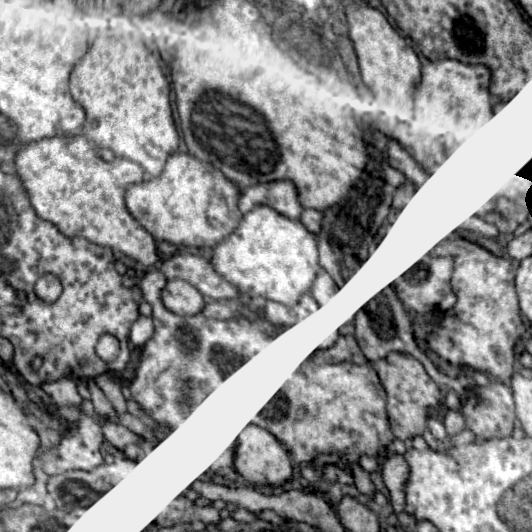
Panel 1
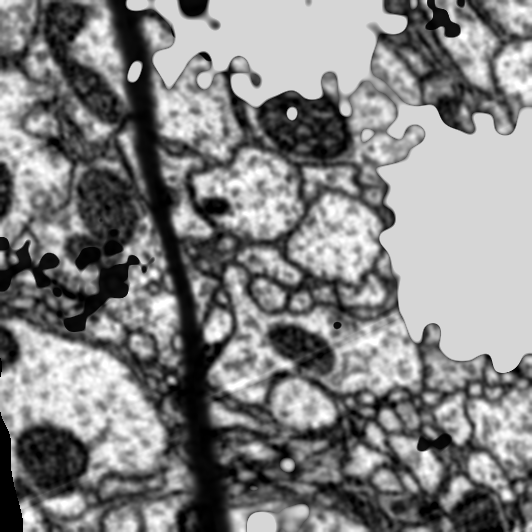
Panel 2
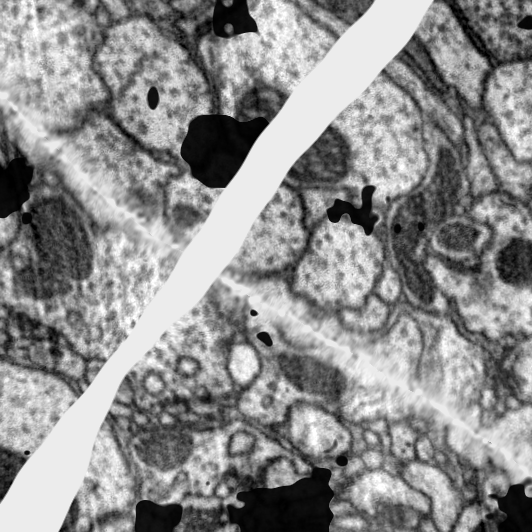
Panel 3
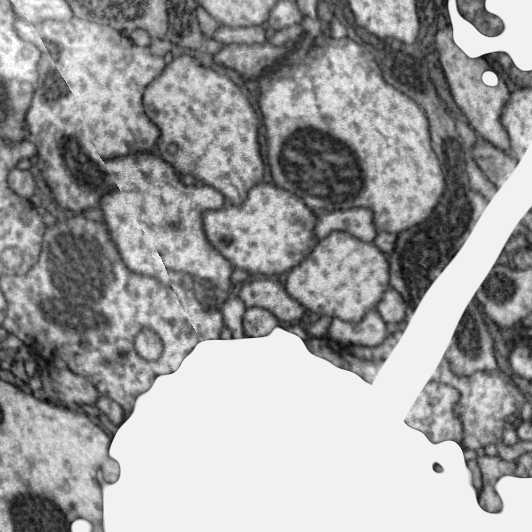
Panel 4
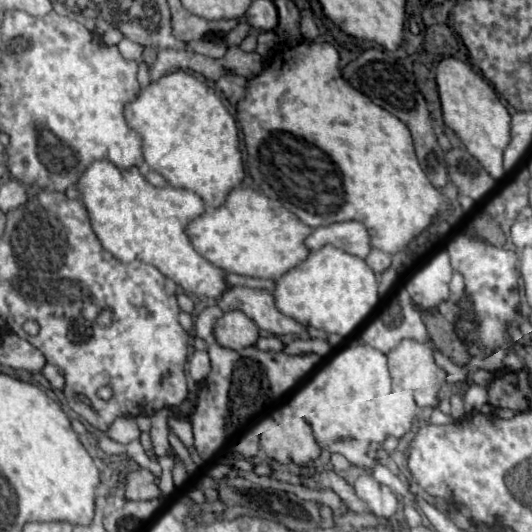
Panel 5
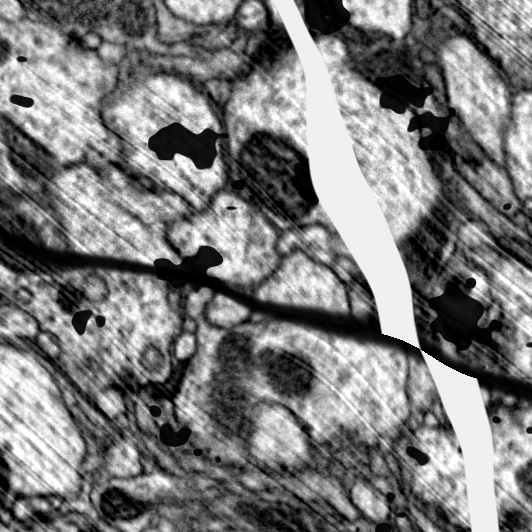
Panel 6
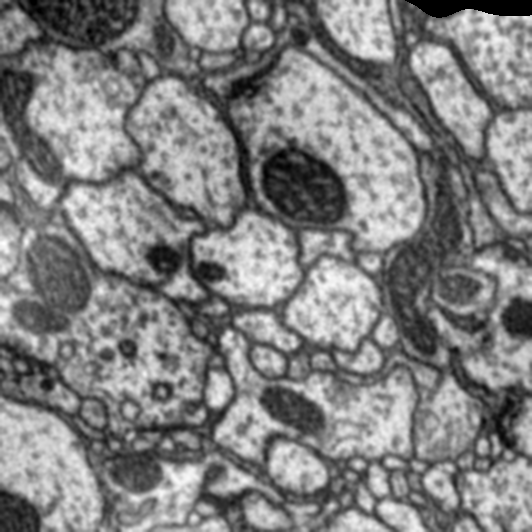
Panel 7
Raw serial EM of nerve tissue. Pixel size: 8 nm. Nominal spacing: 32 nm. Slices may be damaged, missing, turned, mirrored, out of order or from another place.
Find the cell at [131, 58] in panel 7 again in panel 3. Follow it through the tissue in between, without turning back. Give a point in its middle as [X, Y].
[91, 1]

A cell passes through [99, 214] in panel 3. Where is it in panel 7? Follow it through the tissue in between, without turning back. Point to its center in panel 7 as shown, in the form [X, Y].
[128, 229]

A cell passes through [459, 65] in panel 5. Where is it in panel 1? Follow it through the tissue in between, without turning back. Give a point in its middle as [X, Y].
[387, 62]

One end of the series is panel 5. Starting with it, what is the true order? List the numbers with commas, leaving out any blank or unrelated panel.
5, 6, 1, 4, 2, 7, 3

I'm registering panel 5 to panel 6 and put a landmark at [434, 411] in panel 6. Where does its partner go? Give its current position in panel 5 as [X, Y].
[442, 409]

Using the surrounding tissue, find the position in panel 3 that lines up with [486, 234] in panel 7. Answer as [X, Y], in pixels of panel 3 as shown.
[486, 183]

